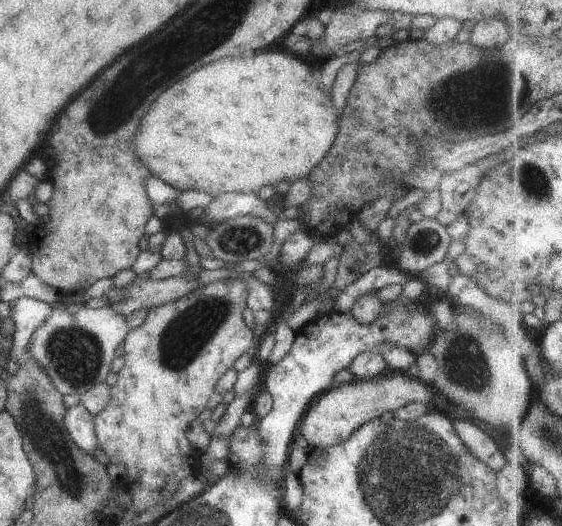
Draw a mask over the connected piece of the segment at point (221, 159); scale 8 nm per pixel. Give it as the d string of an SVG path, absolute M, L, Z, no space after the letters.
M260 49L237 57L224 57L206 63L203 67L198 67L196 71L192 71L188 77L174 83L170 89L166 89L152 103L152 107L144 113L144 117L140 119L140 127L136 129L136 133L132 137L131 149L134 155L138 155L140 163L144 163L148 173L152 173L150 177L158 179L158 181L166 183L166 185L174 187L178 191L194 190L212 193L212 195L222 192L257 193L263 185L276 186L280 181L288 181L292 184L305 177L327 155L336 138L338 129L336 109L331 103L331 97L322 90L317 74L310 71L304 62L295 59L293 55L284 53L284 51Z

